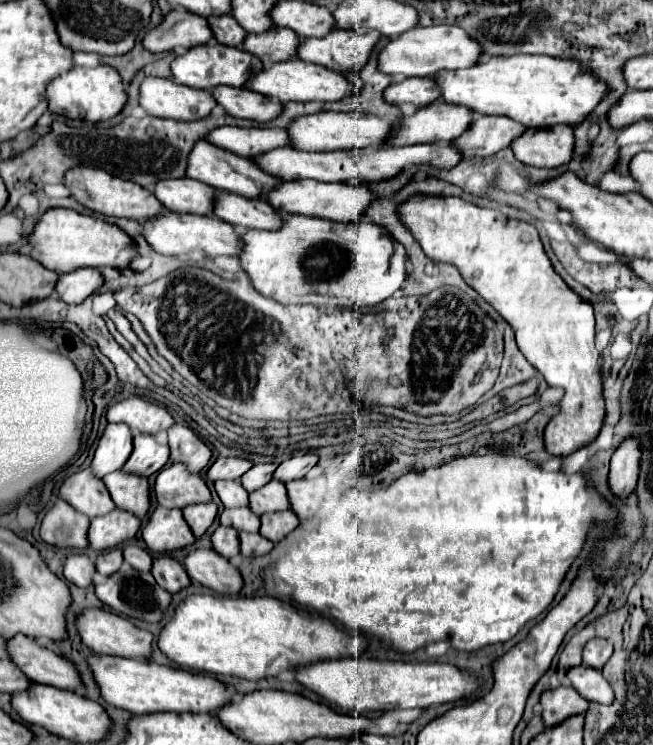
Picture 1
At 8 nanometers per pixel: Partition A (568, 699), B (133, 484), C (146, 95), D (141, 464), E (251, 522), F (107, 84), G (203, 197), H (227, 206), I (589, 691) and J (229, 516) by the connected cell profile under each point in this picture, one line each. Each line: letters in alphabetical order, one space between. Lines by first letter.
A
B
C
D
E J
F
G
H
I

